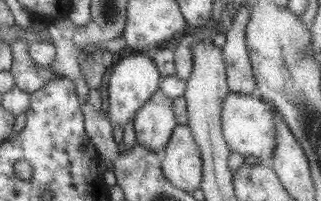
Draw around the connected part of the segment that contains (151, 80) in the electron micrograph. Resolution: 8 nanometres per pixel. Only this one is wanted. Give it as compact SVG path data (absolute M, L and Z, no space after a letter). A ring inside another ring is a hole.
M143 52L138 55L117 59L114 64L114 72L111 75L109 84L110 95L110 119L114 127L127 127L131 121L135 121L139 111L145 107L147 102L157 95L162 88L162 70L159 69L153 54L147 56Z

